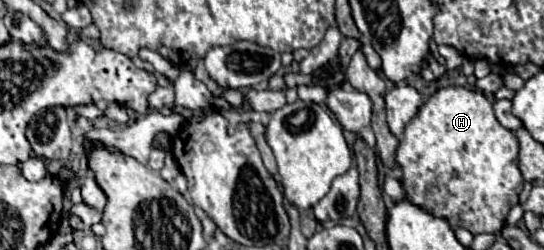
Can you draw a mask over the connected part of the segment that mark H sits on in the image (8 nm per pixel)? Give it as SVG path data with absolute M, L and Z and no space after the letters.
M460 86L442 88L422 104L418 116L404 130L396 152L396 162L404 172L402 184L406 198L412 204L422 206L434 216L446 218L452 228L462 226L472 234L500 232L510 208L518 204L518 196L524 184L524 178L518 170L516 134L496 120L492 102L482 92L466 90Z

